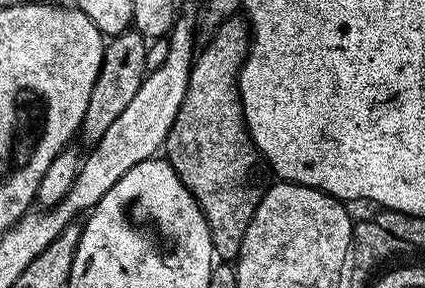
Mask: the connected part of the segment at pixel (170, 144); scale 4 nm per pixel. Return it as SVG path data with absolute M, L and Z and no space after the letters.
M232 18L214 29L211 37L191 66L185 102L167 135L165 158L205 214L215 256L234 262L269 179L265 161L247 132L239 97L239 72L251 47L251 29L246 19Z

